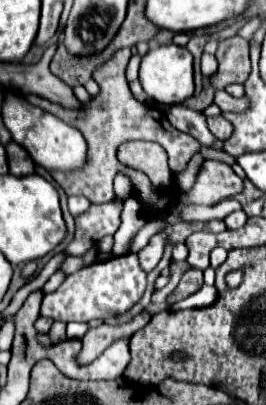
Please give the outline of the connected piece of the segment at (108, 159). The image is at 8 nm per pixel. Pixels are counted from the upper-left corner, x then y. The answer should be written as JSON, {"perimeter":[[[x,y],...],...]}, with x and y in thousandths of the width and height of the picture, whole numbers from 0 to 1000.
{"perimeter":[[[444,123],[436,138],[421,138],[391,163],[361,168],[353,173],[353,198],[368,202],[376,212],[376,232],[346,242],[346,252],[323,257],[323,272],[316,277],[278,277],[278,272],[248,272],[233,262],[211,262],[195,252],[180,252],[173,242],[150,242],[150,237],[128,237],[128,232],[105,232],[98,247],[120,252],[128,262],[150,262],[158,272],[173,277],[195,277],[203,286],[218,286],[226,296],[241,296],[248,306],[293,316],[323,351],[331,351],[331,400],[316,410],[316,420],[286,425],[286,430],[203,430],[203,444],[233,459],[233,469],[271,484],[271,479],[308,479],[323,484],[346,504],[383,504],[383,499],[414,499],[421,494],[421,444],[444,425],[466,425],[489,435],[489,444],[504,449],[504,479],[526,499],[534,499],[534,519],[541,528],[586,528],[602,519],[617,519],[617,499],[654,499],[654,489],[639,479],[602,479],[556,444],[556,435],[534,425],[534,420],[511,420],[511,415],[489,415],[489,410],[466,410],[444,390],[436,390],[436,365],[459,356],[459,351],[481,351],[481,346],[564,346],[564,351],[602,351],[602,360],[632,375],[632,390],[639,390],[639,420],[647,430],[669,430],[677,420],[699,415],[707,405],[707,331],[662,321],[617,272],[586,267],[586,262],[564,262],[564,257],[541,257],[541,252],[519,252],[496,227],[489,227],[489,212],[466,193],[466,173],[474,173],[474,158],[489,148],[489,123]]]}

